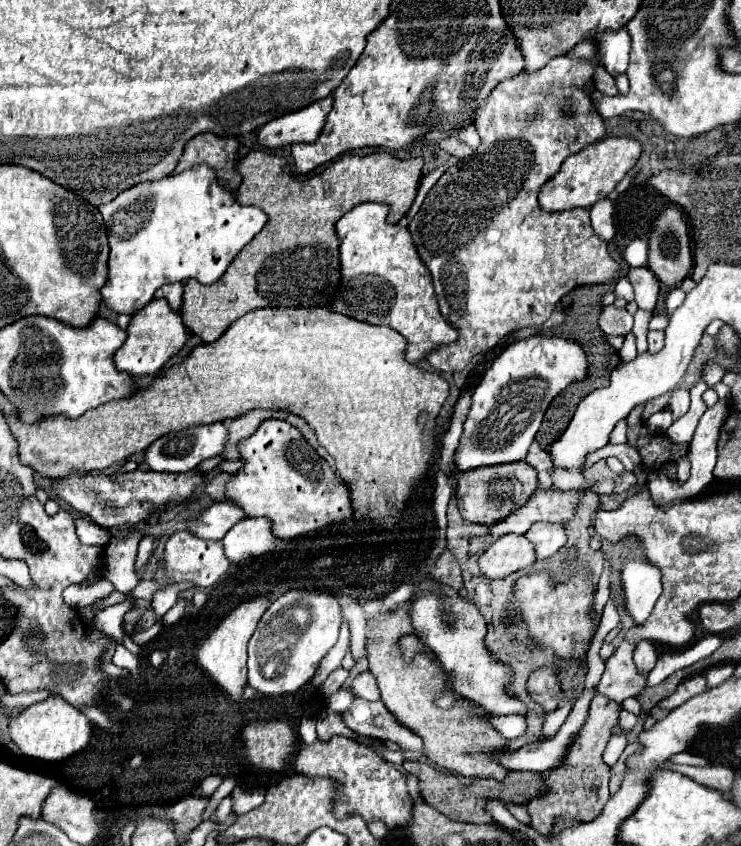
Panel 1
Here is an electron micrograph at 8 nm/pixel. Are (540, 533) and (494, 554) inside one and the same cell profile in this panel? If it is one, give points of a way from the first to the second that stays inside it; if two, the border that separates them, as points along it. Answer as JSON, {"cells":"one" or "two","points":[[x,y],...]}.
{"cells":"two","points":[[524,535],[533,544],[537,559]]}

